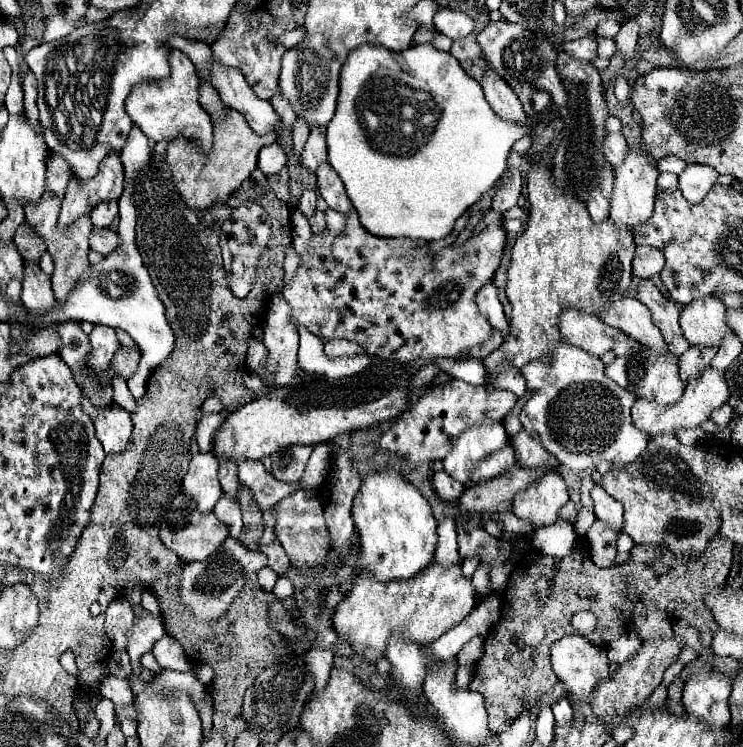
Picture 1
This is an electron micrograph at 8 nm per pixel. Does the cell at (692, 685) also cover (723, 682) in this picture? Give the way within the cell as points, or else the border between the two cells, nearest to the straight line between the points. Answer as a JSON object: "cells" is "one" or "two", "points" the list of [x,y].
{"cells":"one","points":[[709,685]]}

